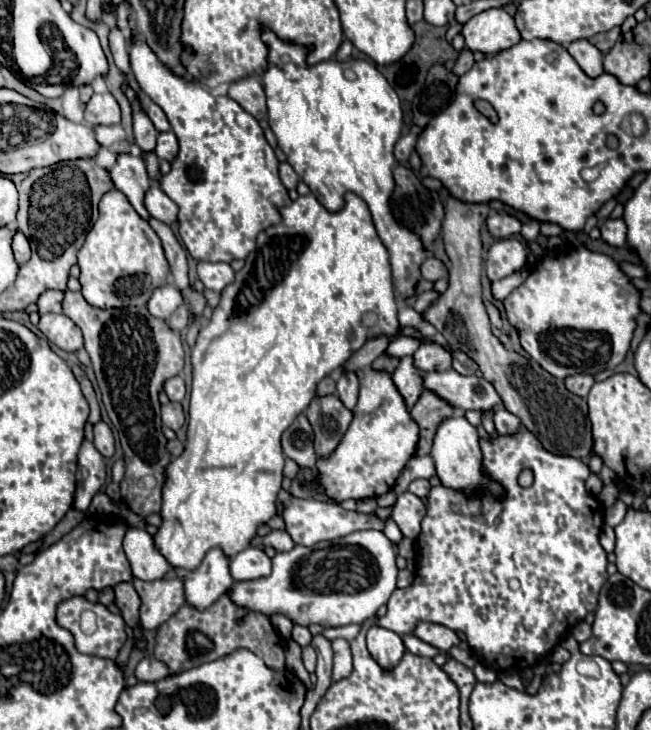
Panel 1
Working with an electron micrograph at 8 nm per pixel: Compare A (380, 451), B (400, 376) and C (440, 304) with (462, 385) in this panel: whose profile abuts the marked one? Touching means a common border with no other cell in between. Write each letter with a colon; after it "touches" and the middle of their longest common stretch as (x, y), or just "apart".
A: apart
B: touches (423, 381)
C: touches (494, 388)

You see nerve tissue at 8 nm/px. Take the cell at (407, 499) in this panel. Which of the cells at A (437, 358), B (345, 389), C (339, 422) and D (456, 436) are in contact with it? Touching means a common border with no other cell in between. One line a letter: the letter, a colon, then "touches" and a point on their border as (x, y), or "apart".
A: apart
B: apart
C: apart
D: apart

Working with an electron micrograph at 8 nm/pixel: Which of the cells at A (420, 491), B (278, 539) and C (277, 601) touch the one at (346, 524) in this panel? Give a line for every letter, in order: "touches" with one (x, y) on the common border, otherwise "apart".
A: apart
B: touches (291, 536)
C: touches (341, 537)

